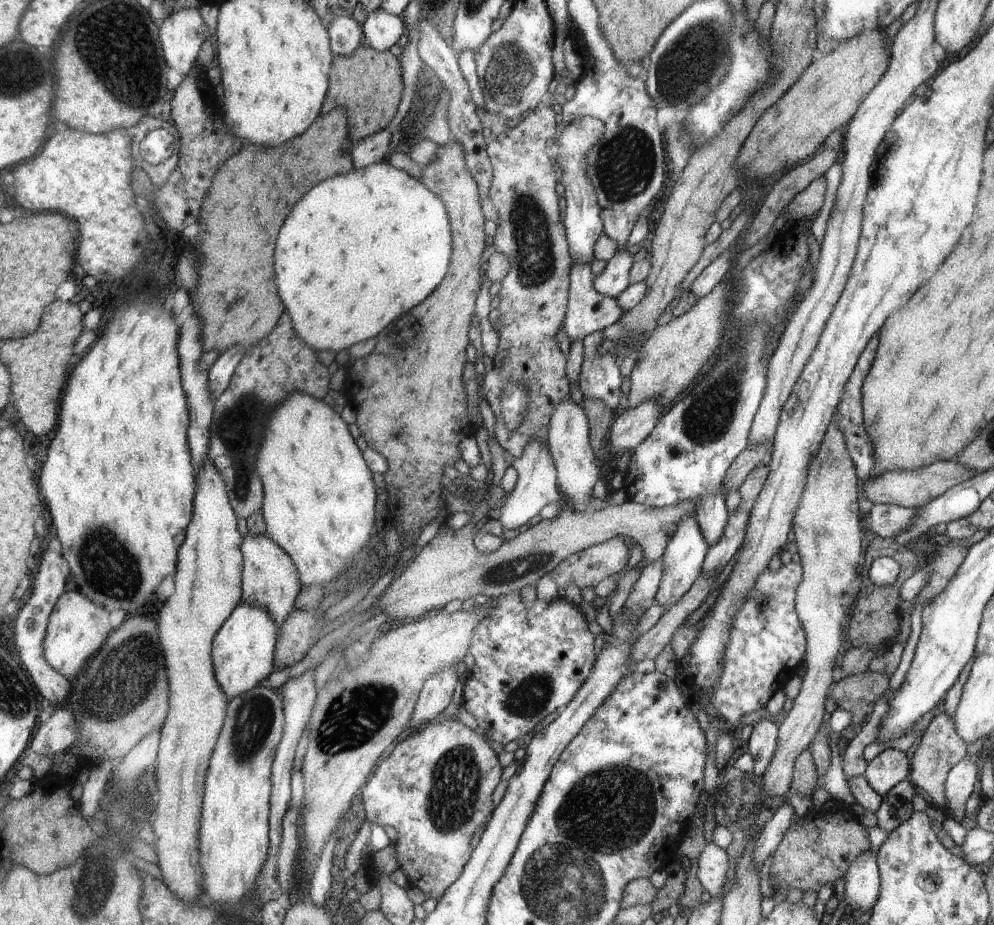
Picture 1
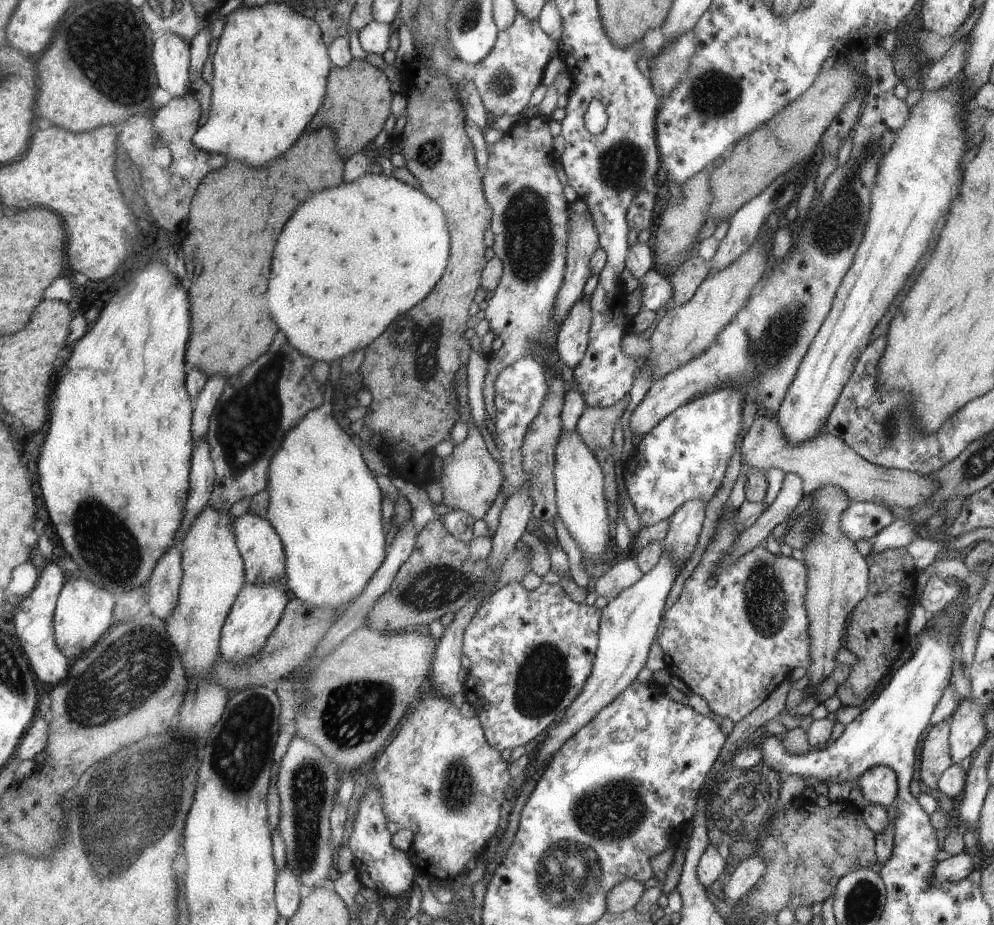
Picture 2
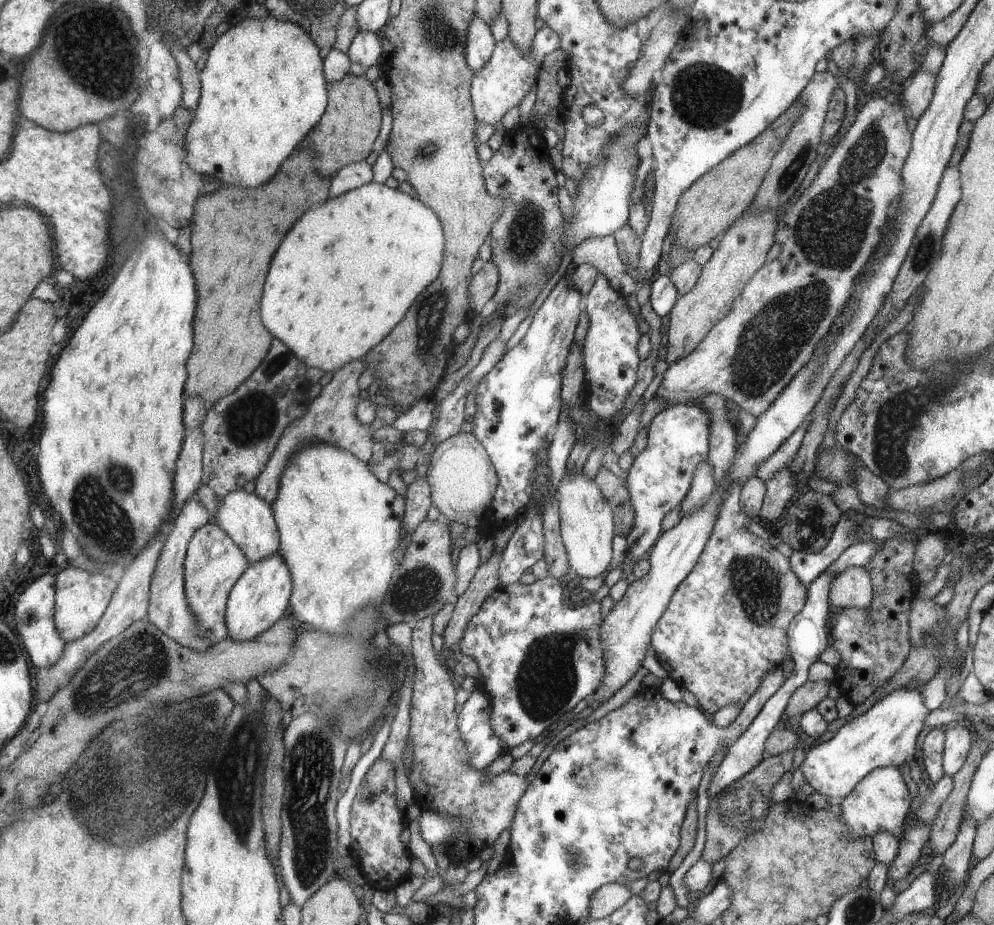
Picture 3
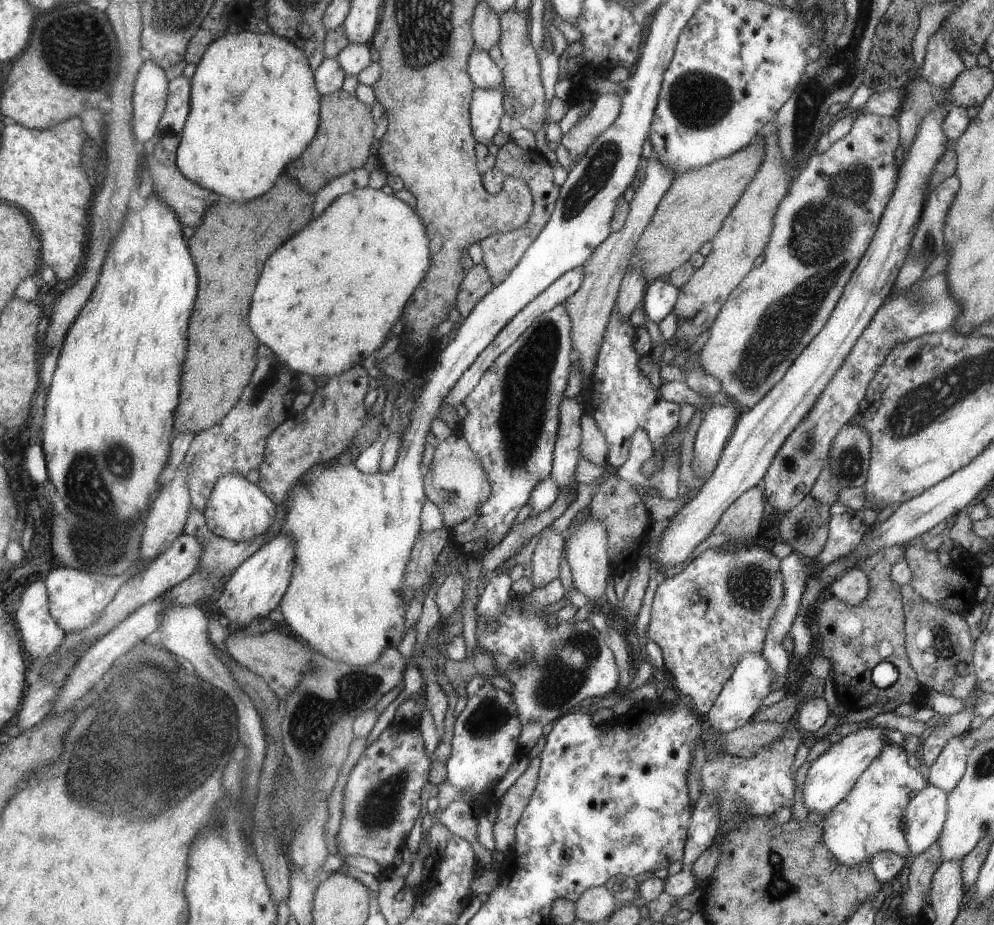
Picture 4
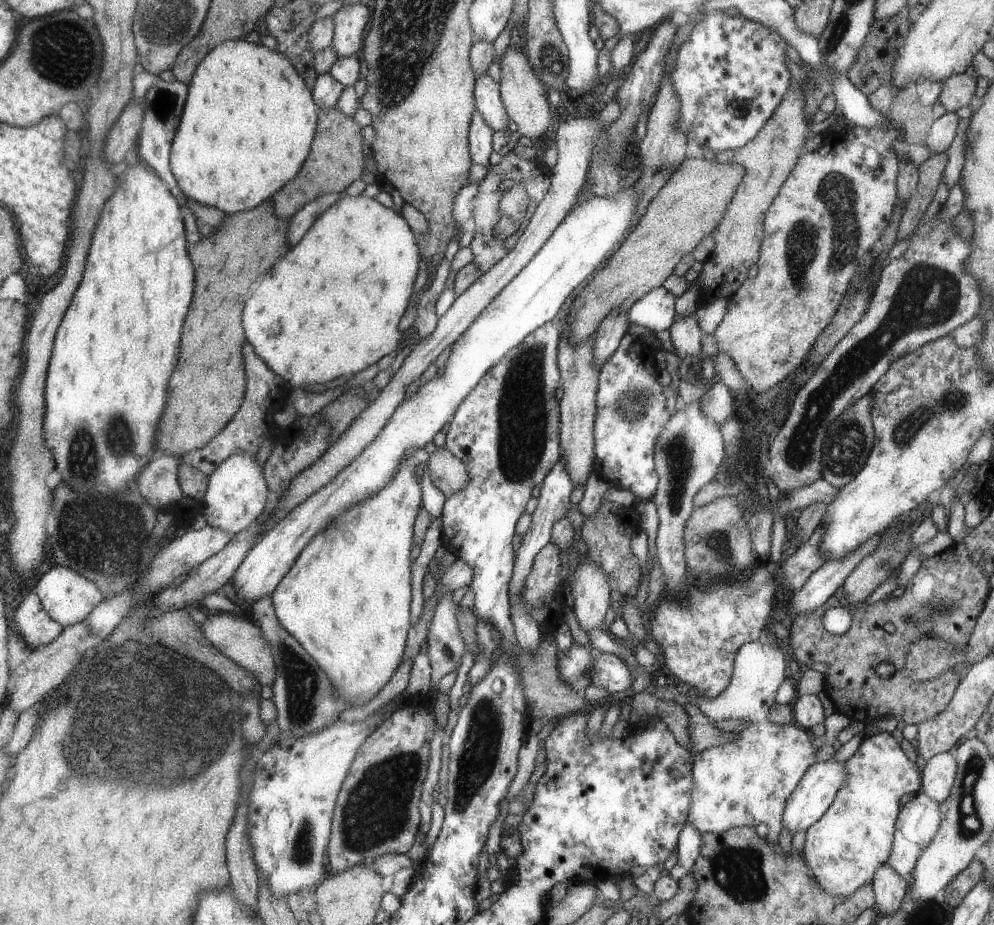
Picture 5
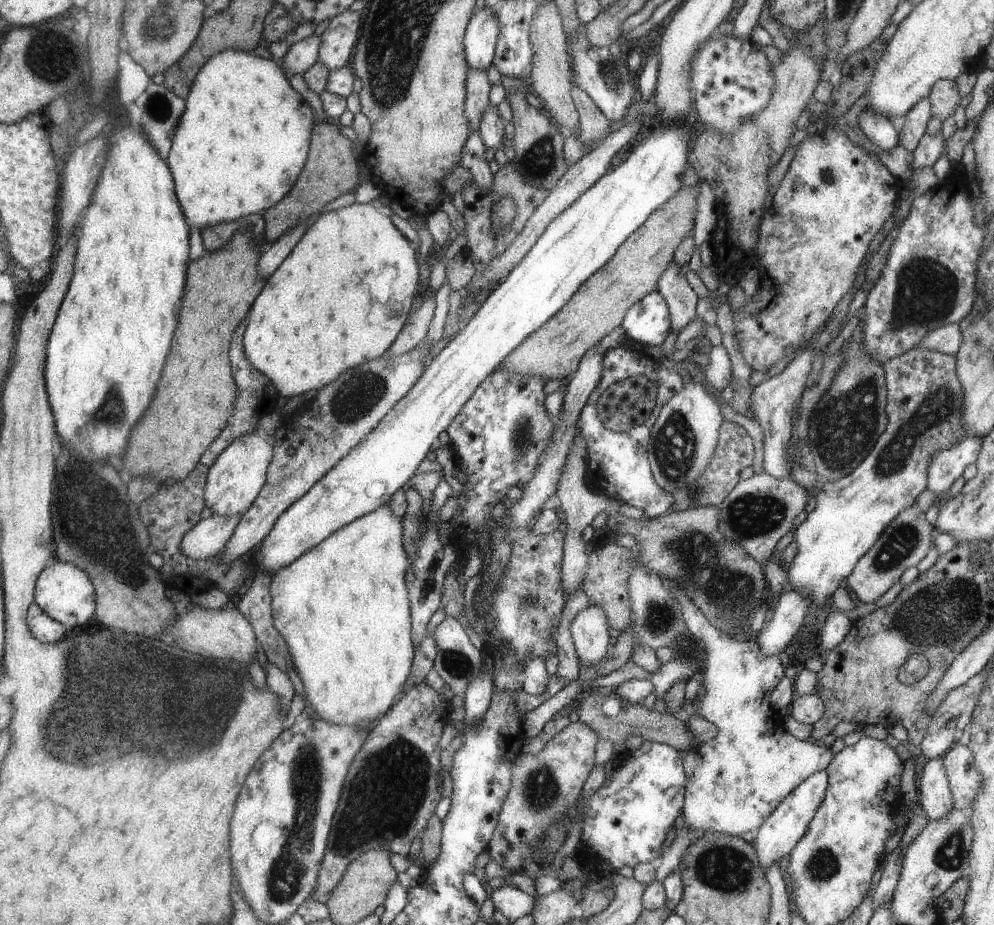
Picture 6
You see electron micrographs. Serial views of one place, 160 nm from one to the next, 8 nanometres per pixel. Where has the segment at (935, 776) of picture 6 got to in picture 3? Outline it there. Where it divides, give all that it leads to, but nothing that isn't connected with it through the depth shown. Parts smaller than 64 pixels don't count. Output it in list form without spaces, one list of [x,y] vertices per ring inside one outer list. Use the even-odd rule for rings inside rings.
[[[957,722],[944,732],[942,769],[944,775],[953,776],[963,766],[973,742],[973,731],[967,722]]]

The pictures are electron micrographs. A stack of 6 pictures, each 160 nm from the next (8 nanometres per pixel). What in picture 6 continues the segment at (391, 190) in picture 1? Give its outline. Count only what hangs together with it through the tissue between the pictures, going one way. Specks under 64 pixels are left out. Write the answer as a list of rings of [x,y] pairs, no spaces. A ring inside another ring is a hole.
[[[372,202],[353,203],[316,215],[301,235],[298,244],[285,258],[285,262],[269,276],[267,288],[263,288],[263,292],[259,292],[259,296],[255,296],[255,304],[253,304],[251,316],[249,316],[249,326],[245,332],[245,348],[247,348],[247,356],[249,356],[251,364],[255,364],[255,368],[259,368],[259,372],[267,372],[267,378],[272,382],[279,396],[292,397],[301,395],[307,390],[319,390],[333,379],[337,379],[343,371],[383,356],[395,340],[397,333],[403,328],[405,318],[411,308],[411,298],[413,298],[413,294],[416,294],[415,288],[419,282],[417,268],[419,266],[415,262],[415,251],[411,248],[411,244],[405,240],[405,236],[391,224],[391,220],[375,210]]]

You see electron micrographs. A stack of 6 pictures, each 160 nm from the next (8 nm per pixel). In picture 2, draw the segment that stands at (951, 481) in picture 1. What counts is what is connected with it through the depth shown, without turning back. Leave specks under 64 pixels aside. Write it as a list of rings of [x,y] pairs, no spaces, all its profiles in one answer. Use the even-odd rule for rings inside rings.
[[[758,413],[754,417],[751,426],[749,426],[741,442],[740,458],[742,462],[745,462],[751,469],[760,469],[761,471],[779,469],[785,474],[793,473],[799,475],[802,491],[805,495],[809,495],[811,491],[825,485],[837,485],[848,494],[848,498],[851,502],[873,501],[885,507],[901,507],[912,510],[919,506],[922,501],[926,501],[936,489],[936,484],[930,479],[931,474],[920,475],[919,473],[908,470],[885,468],[871,464],[857,455],[856,452],[842,440],[839,440],[839,438],[827,432],[815,435],[813,439],[801,443],[797,447],[789,446],[784,436],[781,434],[780,426],[774,414]]]

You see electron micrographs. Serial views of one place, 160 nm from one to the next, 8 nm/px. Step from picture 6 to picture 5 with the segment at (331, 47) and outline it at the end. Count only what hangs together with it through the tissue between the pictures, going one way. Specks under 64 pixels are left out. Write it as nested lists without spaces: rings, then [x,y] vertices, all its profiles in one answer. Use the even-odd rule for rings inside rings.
[[[359,1],[342,6],[332,16],[334,35],[329,45],[333,47],[338,57],[357,53],[367,20],[369,20],[369,10]]]

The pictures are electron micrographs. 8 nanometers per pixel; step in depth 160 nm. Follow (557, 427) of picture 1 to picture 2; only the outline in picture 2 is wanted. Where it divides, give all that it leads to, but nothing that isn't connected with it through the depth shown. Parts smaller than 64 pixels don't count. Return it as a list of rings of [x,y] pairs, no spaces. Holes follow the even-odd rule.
[[[576,430],[562,433],[554,446],[554,497],[557,515],[582,554],[581,561],[594,561],[605,554],[609,522],[605,510],[602,468]]]

